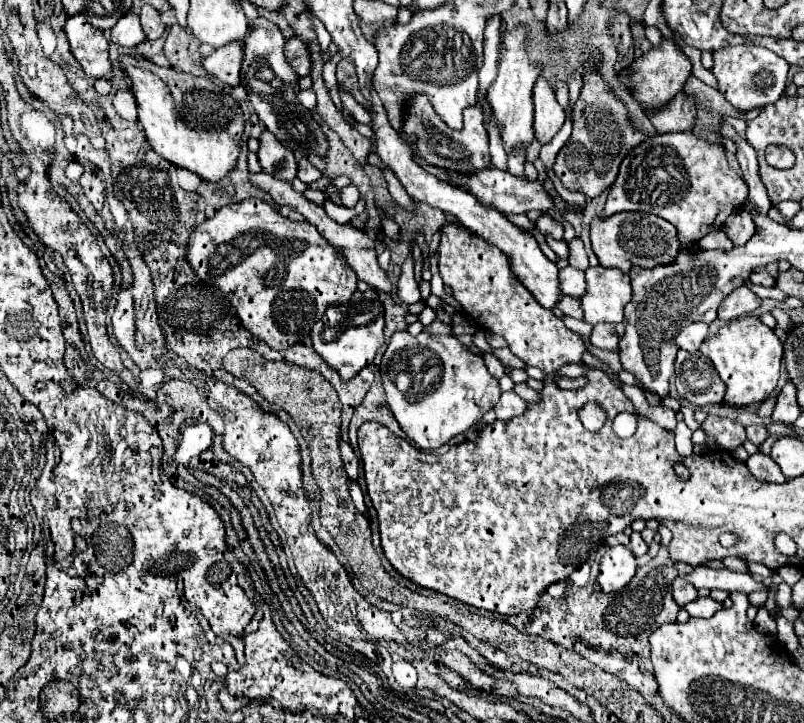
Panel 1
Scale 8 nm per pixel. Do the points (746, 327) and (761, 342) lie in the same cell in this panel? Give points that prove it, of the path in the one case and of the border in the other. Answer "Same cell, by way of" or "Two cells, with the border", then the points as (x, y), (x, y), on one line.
Same cell, by way of (753, 335)

